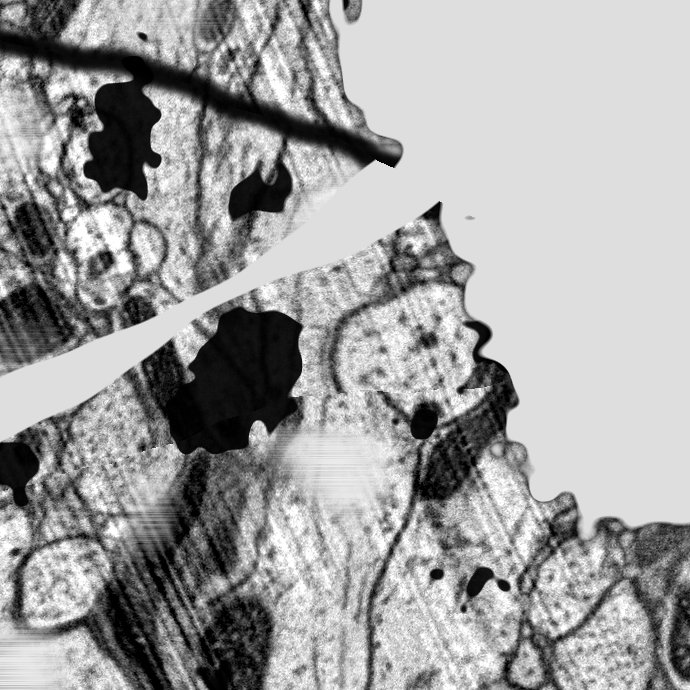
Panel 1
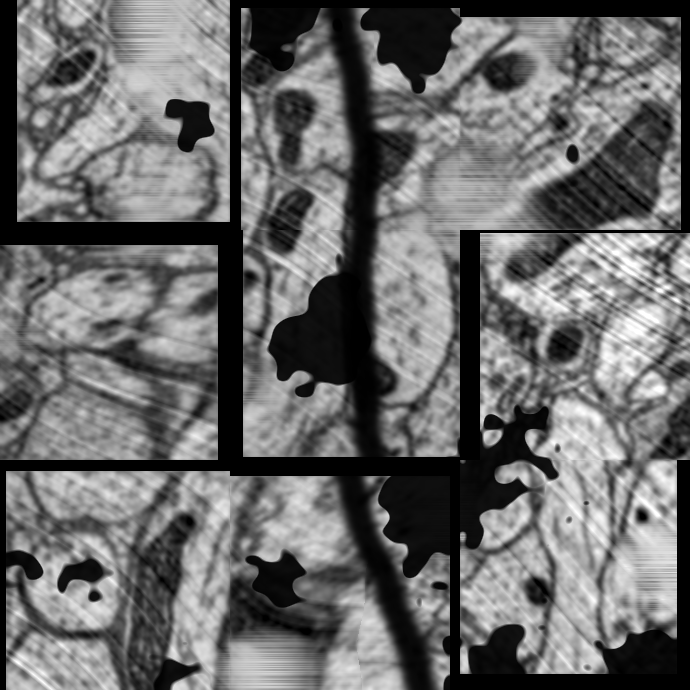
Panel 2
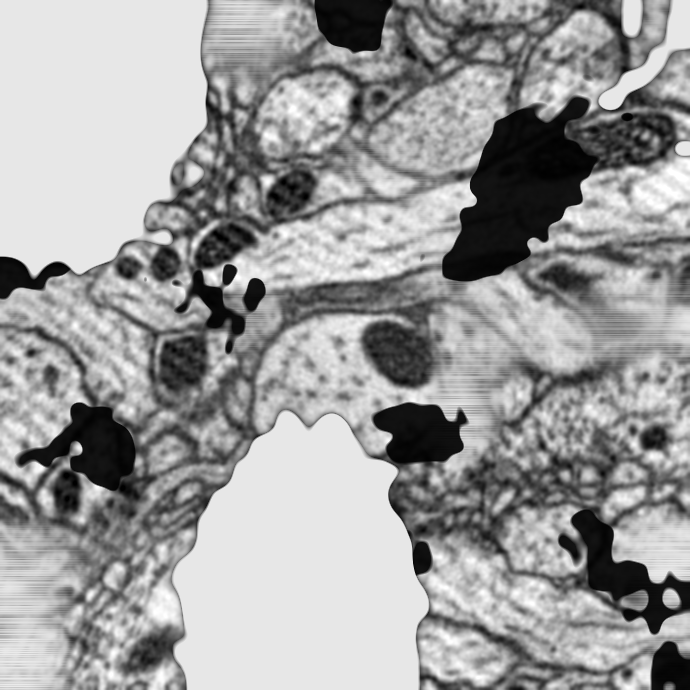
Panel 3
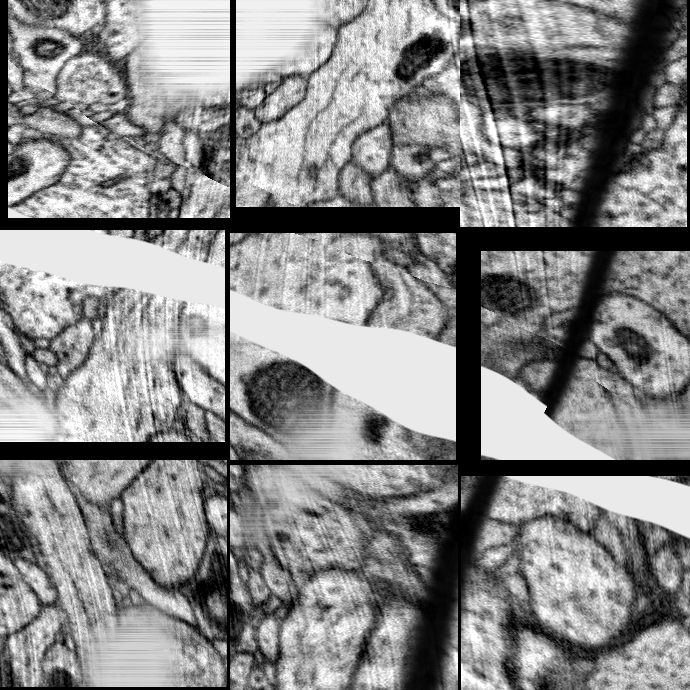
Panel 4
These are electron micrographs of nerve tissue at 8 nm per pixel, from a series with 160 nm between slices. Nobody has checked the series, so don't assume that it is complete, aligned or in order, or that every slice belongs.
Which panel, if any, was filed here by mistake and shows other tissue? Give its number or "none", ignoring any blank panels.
none

